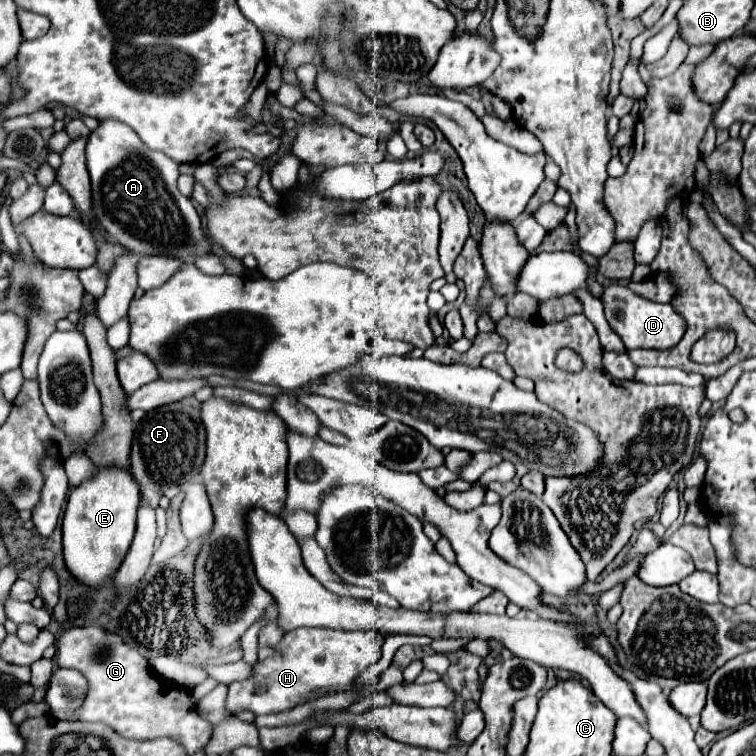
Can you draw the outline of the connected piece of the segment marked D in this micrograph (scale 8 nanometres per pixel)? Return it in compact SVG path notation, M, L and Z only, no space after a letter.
M618 283L608 285L604 289L602 303L604 303L604 313L610 329L624 341L626 349L666 349L676 345L684 335L686 323L670 305L648 301L632 293L624 285Z

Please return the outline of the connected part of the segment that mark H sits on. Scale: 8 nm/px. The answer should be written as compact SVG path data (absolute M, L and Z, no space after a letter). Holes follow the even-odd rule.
M296 629L296 631L290 631L274 647L280 653L278 657L258 661L256 667L254 667L254 677L228 685L226 709L230 713L236 713L240 709L250 709L254 715L264 715L264 713L276 713L276 711L292 709L298 703L302 703L310 691L320 689L320 687L332 687L334 691L348 691L354 677L360 675L364 669L368 669L370 665L374 665L380 659L382 643L384 643L384 639L376 631L328 631L328 629ZM254 685L264 685L268 691L264 695L256 695Z

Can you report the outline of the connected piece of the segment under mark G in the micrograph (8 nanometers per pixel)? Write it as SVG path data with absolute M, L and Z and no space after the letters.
M72 627L63 630L63 644L57 646L55 659L60 668L76 669L88 679L88 695L80 709L70 713L68 717L80 719L80 721L102 721L116 729L118 733L130 737L130 739L154 739L154 737L174 737L180 743L184 743L188 755L204 747L212 735L210 723L200 717L196 717L196 703L190 695L184 693L182 687L170 683L164 679L164 683L154 683L154 673L148 667L148 661L134 649L128 647L120 635L108 633L100 627Z

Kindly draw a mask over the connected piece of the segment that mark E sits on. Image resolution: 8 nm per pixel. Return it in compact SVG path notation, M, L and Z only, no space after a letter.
M98 467L92 479L70 491L62 523L64 561L78 581L100 587L120 567L134 539L138 493L138 483L126 467Z

